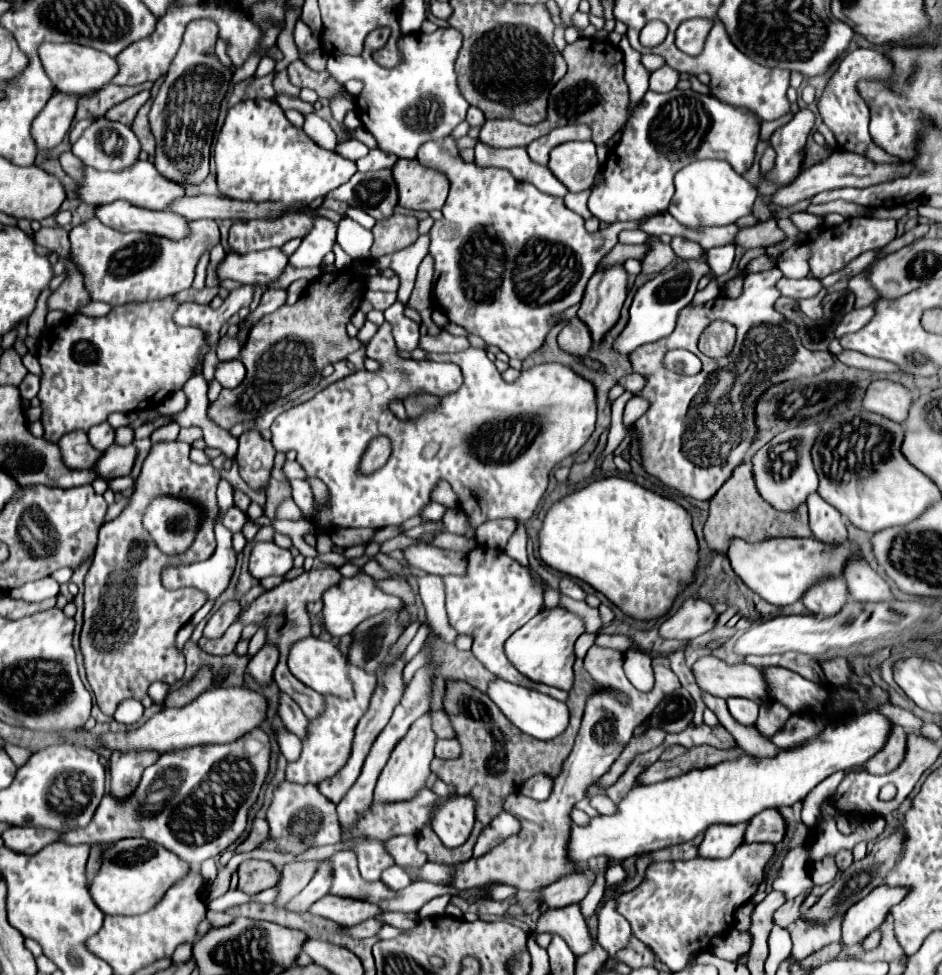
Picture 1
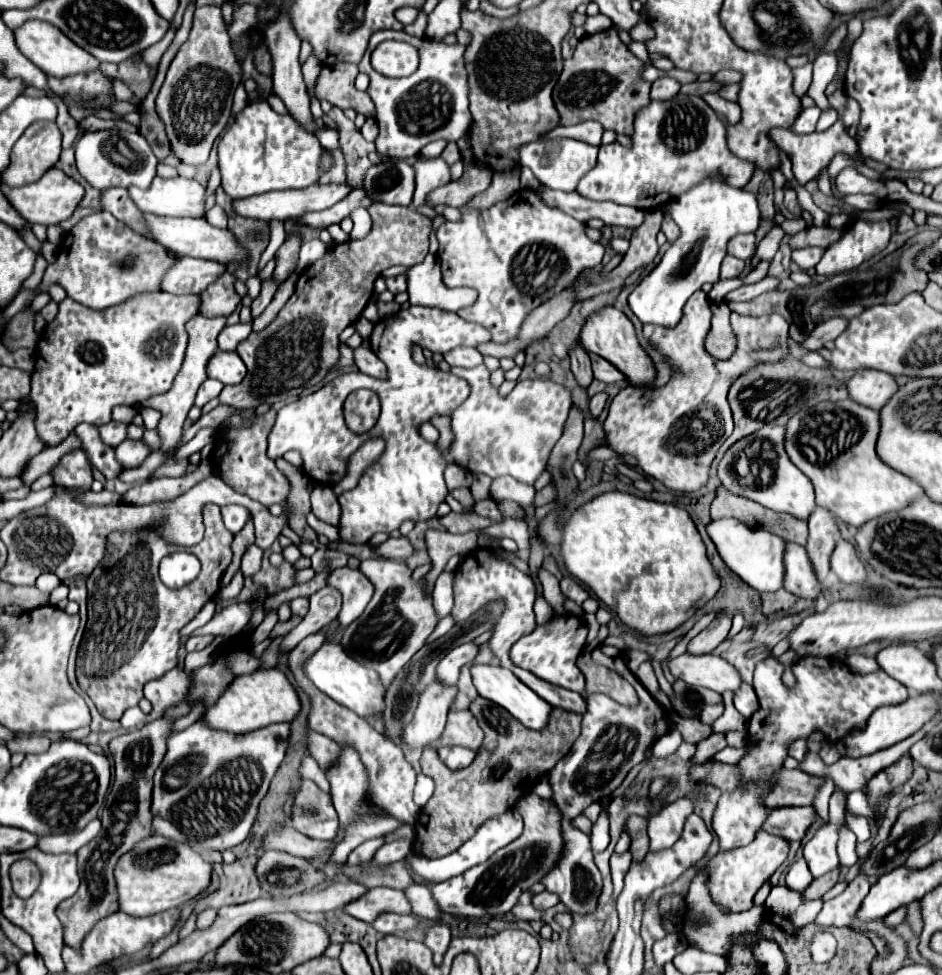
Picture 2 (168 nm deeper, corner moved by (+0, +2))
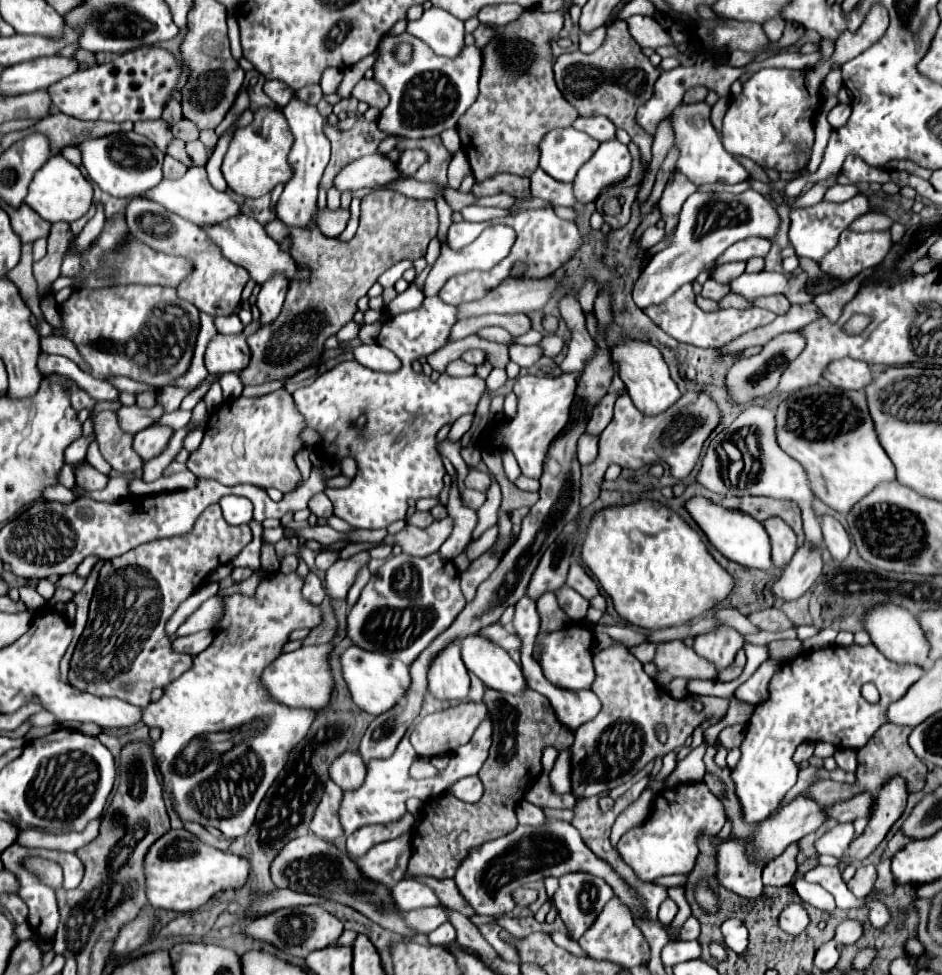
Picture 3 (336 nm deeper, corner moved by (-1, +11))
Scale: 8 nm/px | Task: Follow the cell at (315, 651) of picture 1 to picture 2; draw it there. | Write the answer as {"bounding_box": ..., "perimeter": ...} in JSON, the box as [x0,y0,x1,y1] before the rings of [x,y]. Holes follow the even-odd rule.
{"bounding_box":[306,642,386,718],"perimeter":[[[324,642],[324,646],[312,658],[306,660],[306,674],[324,694],[328,694],[338,704],[354,710],[362,718],[370,718],[370,716],[378,714],[384,706],[386,690],[384,690],[384,684],[380,682],[378,672],[372,668],[366,668],[360,662],[356,662],[354,658],[350,658],[338,642]]]}

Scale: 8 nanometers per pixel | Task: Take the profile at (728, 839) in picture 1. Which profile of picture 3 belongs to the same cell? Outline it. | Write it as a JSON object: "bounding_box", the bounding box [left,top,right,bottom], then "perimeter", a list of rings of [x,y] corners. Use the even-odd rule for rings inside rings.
{"bounding_box":[731,643,923,823],"perimeter":[[[855,643],[851,647],[831,645],[805,651],[783,663],[769,683],[769,699],[757,705],[749,719],[741,743],[741,759],[731,771],[743,821],[759,823],[779,807],[785,793],[797,781],[799,767],[791,757],[801,743],[829,741],[837,749],[861,749],[879,725],[887,723],[885,707],[901,699],[921,675],[923,669],[917,665],[893,663],[875,645],[861,647]],[[865,683],[873,683],[879,689],[881,701],[877,705],[871,705],[861,695]]]}

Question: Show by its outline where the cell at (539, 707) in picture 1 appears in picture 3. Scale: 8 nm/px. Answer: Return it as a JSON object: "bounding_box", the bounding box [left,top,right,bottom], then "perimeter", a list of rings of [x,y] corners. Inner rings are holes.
{"bounding_box":[461,633,529,695],"perimeter":[[[479,633],[461,641],[461,657],[467,671],[477,675],[489,689],[513,695],[521,695],[529,689],[521,667],[507,655],[507,651]]]}

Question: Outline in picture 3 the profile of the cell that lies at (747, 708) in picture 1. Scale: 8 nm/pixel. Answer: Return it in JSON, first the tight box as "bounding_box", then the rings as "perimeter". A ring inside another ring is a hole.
{"bounding_box":[735,661,779,705],"perimeter":[[[777,661],[761,663],[761,667],[743,685],[737,687],[735,699],[743,701],[743,703],[749,703],[749,705],[759,705],[761,701],[765,701],[769,697],[769,691],[767,691],[769,679],[775,675],[777,669],[779,669]]]}

